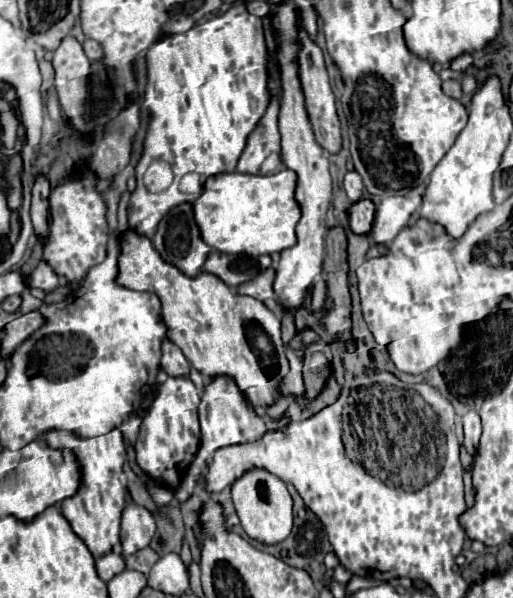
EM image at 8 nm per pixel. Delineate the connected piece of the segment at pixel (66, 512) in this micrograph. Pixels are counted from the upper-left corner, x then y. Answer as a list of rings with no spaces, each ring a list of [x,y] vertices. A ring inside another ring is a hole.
[[[113,428],[111,432],[95,438],[81,438],[67,430],[51,430],[43,434],[43,440],[51,448],[73,448],[83,470],[83,482],[73,498],[63,500],[63,516],[69,520],[73,532],[87,544],[95,558],[109,554],[111,548],[119,542],[121,512],[126,506],[126,491],[121,482],[121,474],[127,454],[121,430]]]

